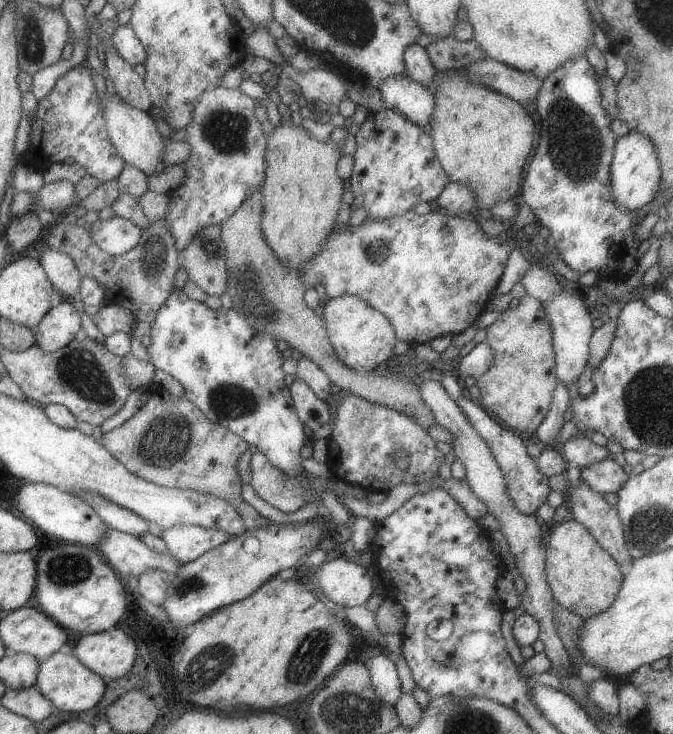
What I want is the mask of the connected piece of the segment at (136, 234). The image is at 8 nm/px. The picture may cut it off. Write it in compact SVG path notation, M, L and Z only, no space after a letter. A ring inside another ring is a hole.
M113 216L107 222L97 220L93 226L89 226L89 232L93 242L97 242L97 246L109 256L127 254L141 238L141 228L119 216Z

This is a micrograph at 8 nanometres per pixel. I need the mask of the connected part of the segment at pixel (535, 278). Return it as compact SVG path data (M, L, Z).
M529 264L519 282L527 290L527 296L533 296L533 298L537 298L541 302L547 302L553 296L563 292L559 280L555 280L555 276L553 276L553 270L547 268L547 266Z

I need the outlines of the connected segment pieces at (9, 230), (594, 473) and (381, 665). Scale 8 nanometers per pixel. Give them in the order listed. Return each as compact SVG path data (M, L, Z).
M33 210L27 212L25 216L19 216L17 220L11 218L3 230L3 238L13 248L15 256L23 256L23 250L41 236L43 236L43 226Z
M601 460L589 468L581 470L581 480L589 484L589 488L593 492L603 494L617 494L621 490L621 486L629 480L629 476L621 470L621 466L615 464L615 460Z
M389 652L377 654L367 660L367 668L369 668L371 686L377 698L387 706L395 706L397 698L401 696L399 692L401 688L399 688L399 678L397 678L397 670L393 664L393 656Z

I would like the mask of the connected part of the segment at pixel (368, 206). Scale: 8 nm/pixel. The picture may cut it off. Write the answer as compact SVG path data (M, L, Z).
M385 108L379 112L367 112L365 122L355 134L355 144L357 144L357 150L353 154L353 174L349 178L349 192L355 196L351 208L359 208L359 206L365 208L369 218L373 220L385 220L397 214L405 214L419 200L433 204L441 194L443 186L447 184L449 176L435 156L431 134L425 134L419 124L409 122L403 114L391 108Z

